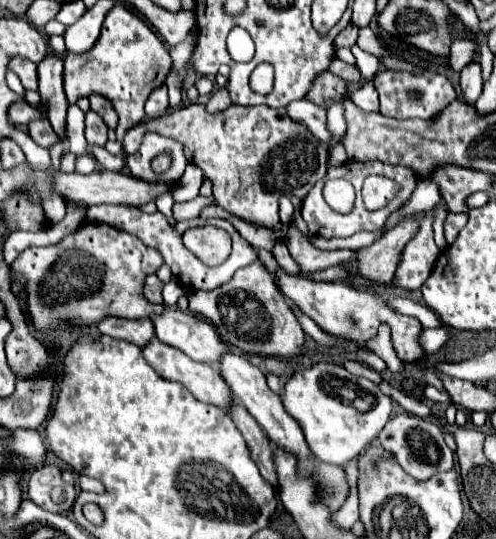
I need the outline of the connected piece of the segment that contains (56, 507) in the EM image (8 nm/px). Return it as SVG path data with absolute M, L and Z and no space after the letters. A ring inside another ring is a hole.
M41 465L29 477L29 499L51 513L65 513L73 507L77 491L61 479L57 465Z

